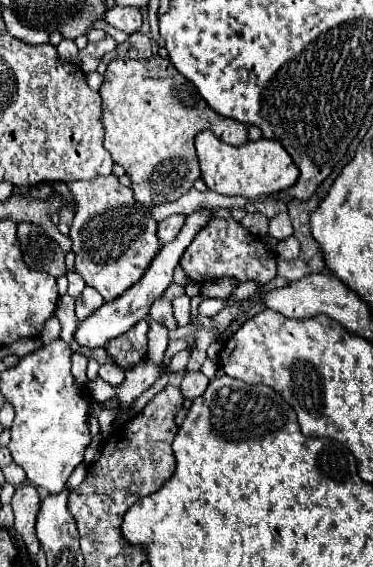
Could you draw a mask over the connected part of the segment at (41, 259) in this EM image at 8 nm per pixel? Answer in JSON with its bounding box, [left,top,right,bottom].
[18,223,66,277]

